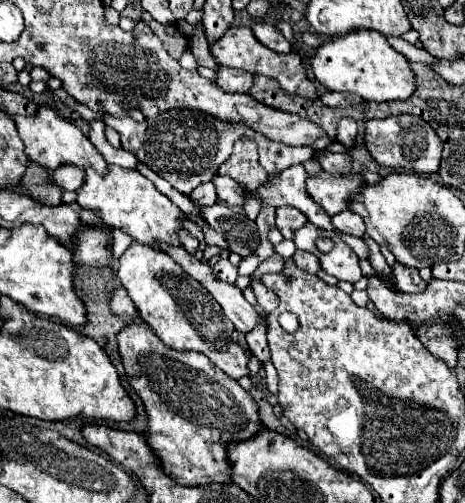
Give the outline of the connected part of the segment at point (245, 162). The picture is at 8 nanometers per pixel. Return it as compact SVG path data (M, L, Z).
M237 141L231 157L219 167L219 173L233 177L247 191L255 191L263 183L263 169L257 165L257 147L253 141Z

